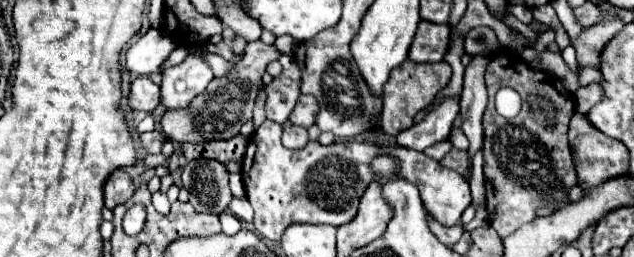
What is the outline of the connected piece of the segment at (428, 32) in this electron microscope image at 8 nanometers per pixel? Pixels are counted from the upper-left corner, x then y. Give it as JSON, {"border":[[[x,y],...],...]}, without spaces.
{"border":[[[420,21],[408,59],[414,63],[438,63],[450,45],[450,25]]]}

